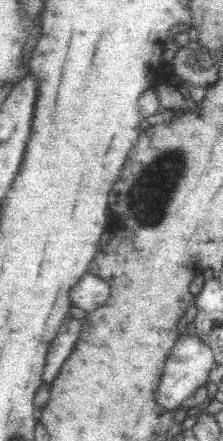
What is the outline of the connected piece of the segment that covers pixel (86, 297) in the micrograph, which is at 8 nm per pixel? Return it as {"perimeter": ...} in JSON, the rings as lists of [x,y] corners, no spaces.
{"perimeter":[[[86,273],[71,288],[69,300],[71,306],[79,307],[85,312],[93,311],[95,308],[101,308],[101,305],[109,297],[109,286],[105,280]]]}

